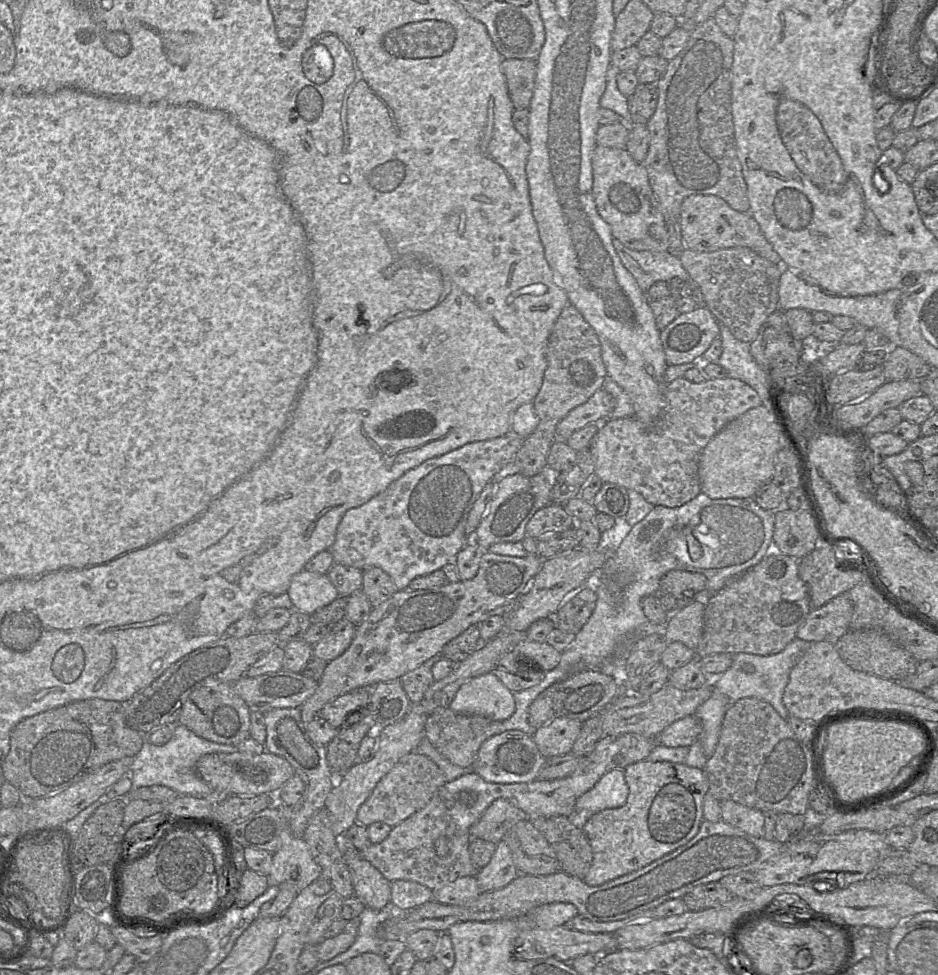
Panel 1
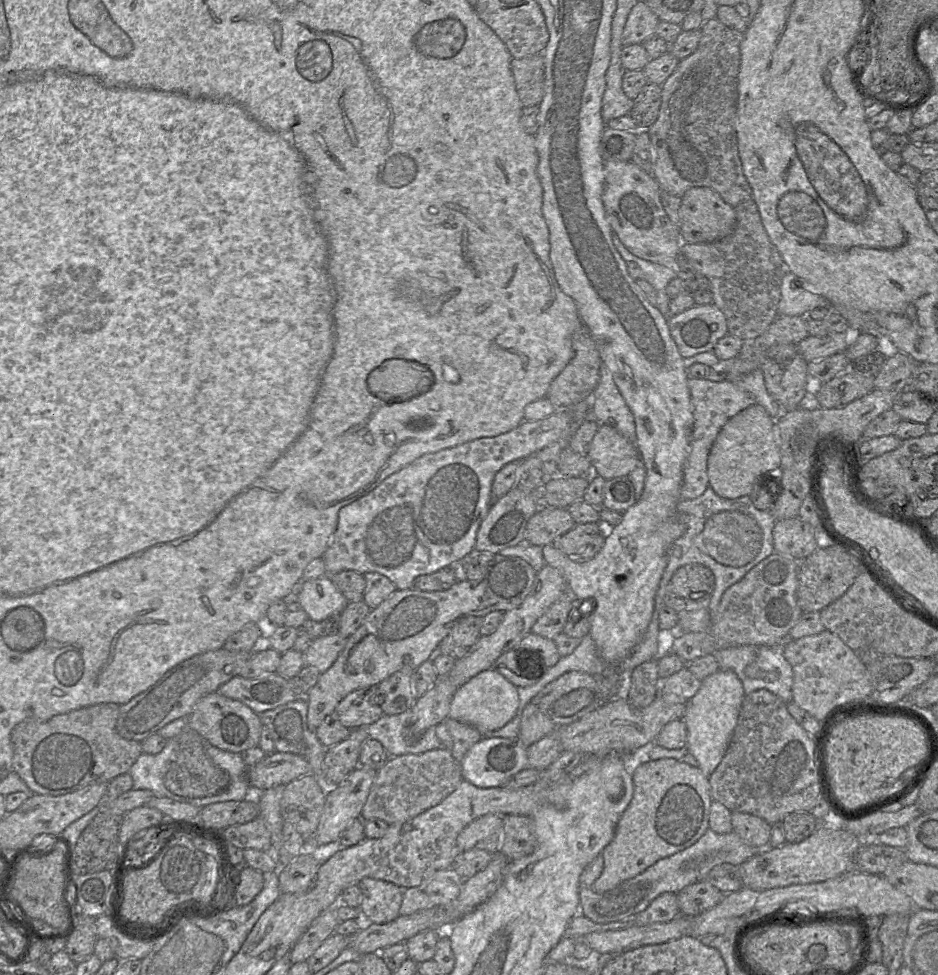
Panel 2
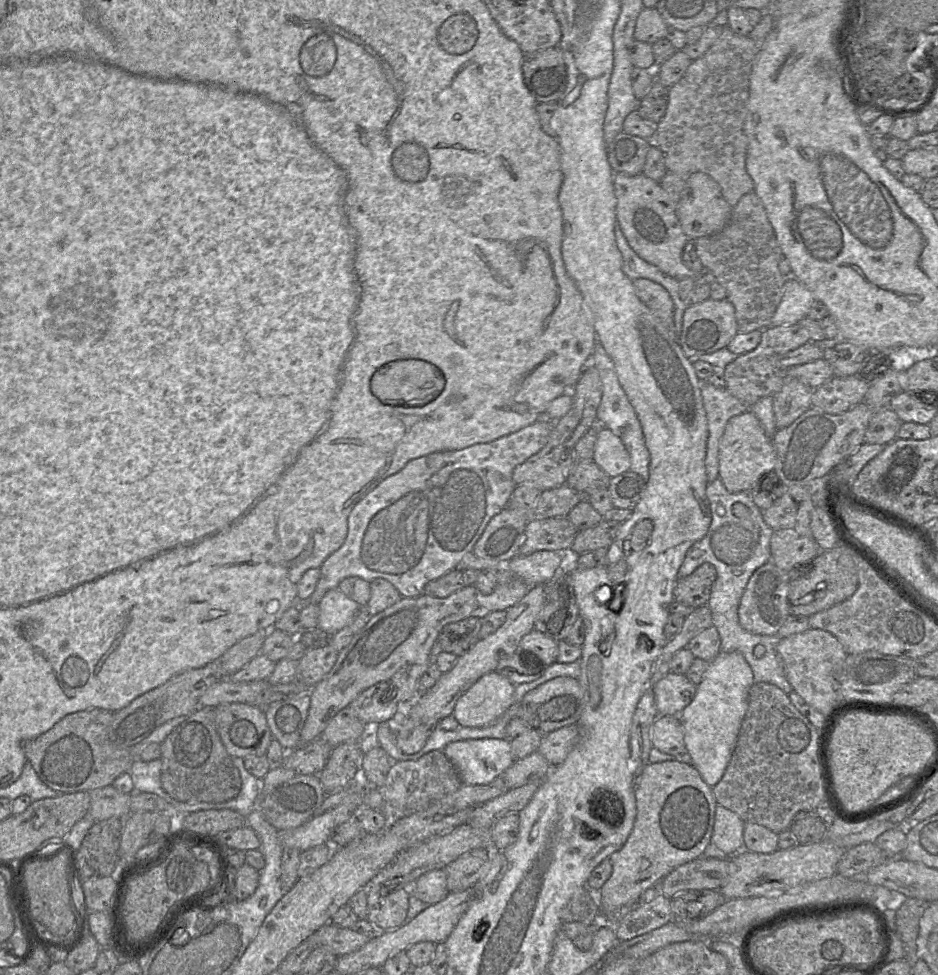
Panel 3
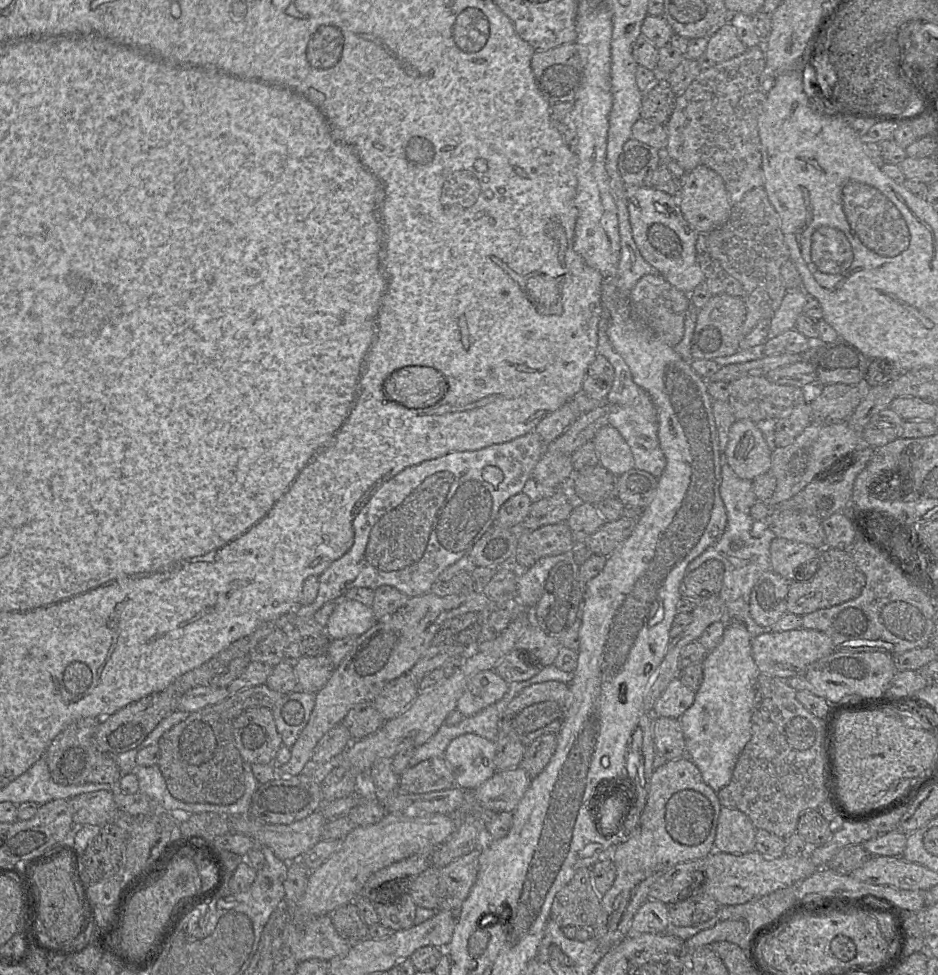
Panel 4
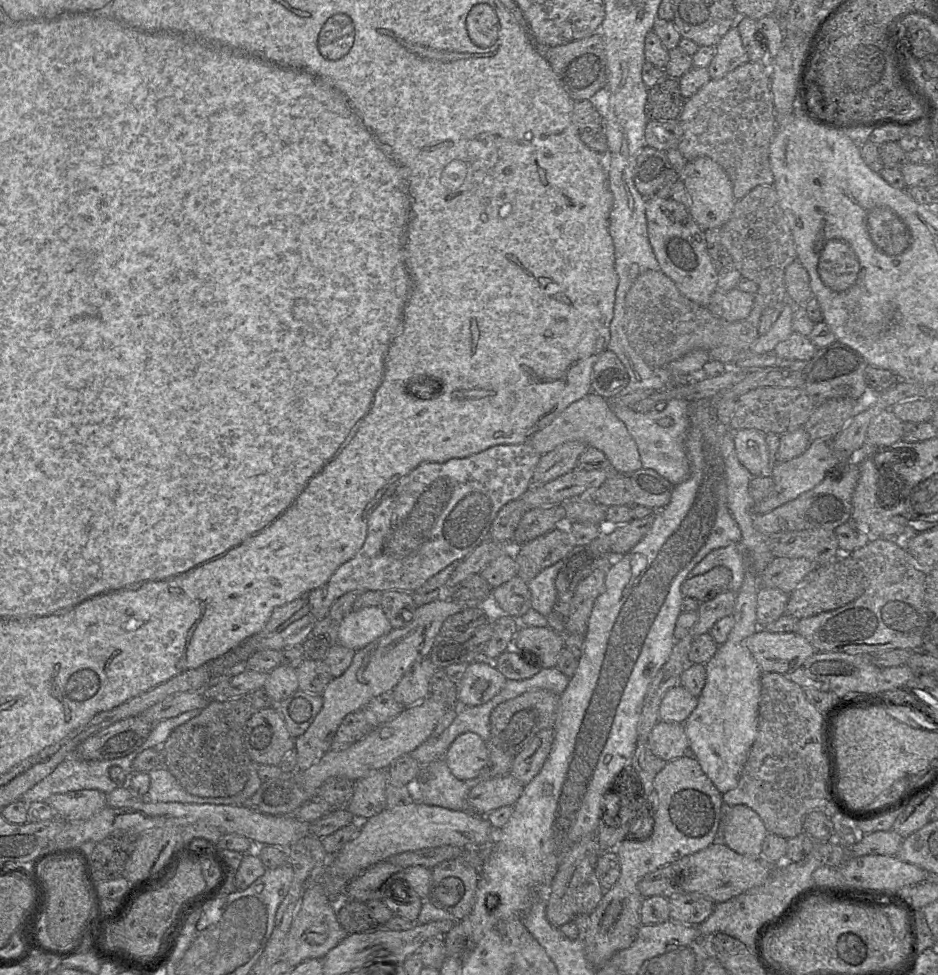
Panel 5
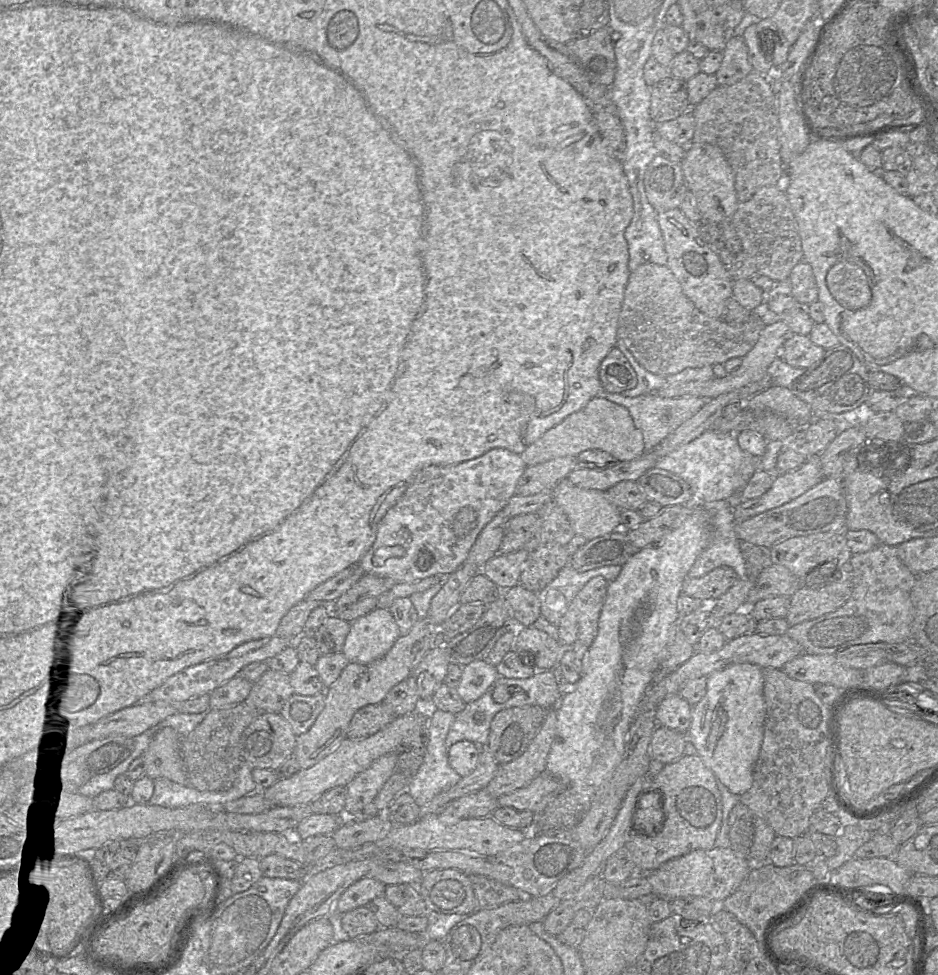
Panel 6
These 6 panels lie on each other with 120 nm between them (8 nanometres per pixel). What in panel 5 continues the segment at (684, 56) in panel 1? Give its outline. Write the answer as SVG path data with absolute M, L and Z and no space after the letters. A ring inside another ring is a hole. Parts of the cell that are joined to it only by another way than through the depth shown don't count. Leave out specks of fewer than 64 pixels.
M769 61L747 62L721 79L710 79L696 94L685 101L678 119L683 136L677 147L689 162L698 157L708 157L718 163L729 176L736 200L744 198L759 185L773 186L774 175L770 165L770 145L777 131Z

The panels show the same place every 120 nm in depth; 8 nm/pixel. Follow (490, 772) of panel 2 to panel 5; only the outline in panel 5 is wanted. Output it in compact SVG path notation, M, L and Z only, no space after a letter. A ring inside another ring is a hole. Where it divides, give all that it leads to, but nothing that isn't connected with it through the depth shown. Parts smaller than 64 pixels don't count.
M472 732L459 735L444 756L444 761L451 773L466 783L476 781L487 760L486 742Z

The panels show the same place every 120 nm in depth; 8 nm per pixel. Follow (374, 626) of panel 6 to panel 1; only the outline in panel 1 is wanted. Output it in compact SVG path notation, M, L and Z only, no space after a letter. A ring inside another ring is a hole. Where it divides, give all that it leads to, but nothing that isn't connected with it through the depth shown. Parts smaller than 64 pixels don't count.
M303 569L292 577L286 592L293 608L308 615L330 604L339 593L327 574L320 574Z

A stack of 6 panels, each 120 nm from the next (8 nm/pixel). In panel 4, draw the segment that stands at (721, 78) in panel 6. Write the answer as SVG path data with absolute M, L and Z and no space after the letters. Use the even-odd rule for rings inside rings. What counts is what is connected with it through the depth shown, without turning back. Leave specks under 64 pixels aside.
M726 23L708 38L706 50L697 62L702 69L709 68L742 54L746 49L735 28Z

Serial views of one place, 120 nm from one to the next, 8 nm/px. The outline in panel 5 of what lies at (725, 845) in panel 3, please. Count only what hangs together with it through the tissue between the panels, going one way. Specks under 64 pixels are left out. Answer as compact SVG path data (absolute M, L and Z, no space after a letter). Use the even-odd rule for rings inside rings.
M744 805L727 807L724 844L740 855L762 857L762 844L768 831L760 816Z

